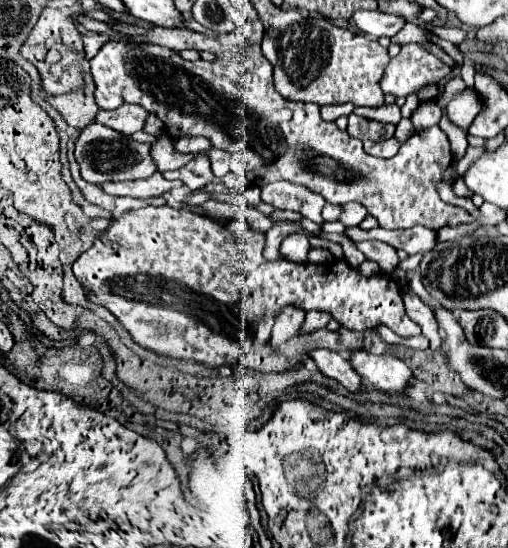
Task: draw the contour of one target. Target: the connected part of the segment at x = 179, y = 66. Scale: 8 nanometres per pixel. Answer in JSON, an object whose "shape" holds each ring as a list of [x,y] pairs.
{"shape":[[[251,16],[243,28],[221,38],[225,48],[225,58],[213,62],[183,60],[175,50],[155,46],[155,44],[129,44],[123,40],[107,42],[95,60],[91,60],[91,76],[95,82],[95,104],[105,110],[115,110],[121,104],[139,104],[147,112],[157,114],[165,124],[165,132],[175,140],[181,136],[205,136],[215,148],[249,154],[253,164],[255,184],[267,184],[275,180],[289,180],[293,184],[303,184],[309,190],[321,194],[331,204],[359,202],[371,216],[379,220],[379,226],[385,230],[395,228],[413,228],[417,224],[431,230],[455,224],[471,224],[471,214],[463,208],[445,204],[439,198],[437,182],[441,182],[443,172],[451,166],[453,154],[449,148],[449,138],[439,126],[431,126],[415,132],[399,152],[385,160],[373,158],[363,150],[361,140],[351,138],[345,130],[339,130],[335,122],[325,122],[319,116],[319,106],[311,102],[291,102],[283,98],[273,86],[273,68],[269,60],[261,54],[263,24],[257,16]]]}

